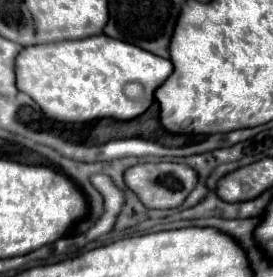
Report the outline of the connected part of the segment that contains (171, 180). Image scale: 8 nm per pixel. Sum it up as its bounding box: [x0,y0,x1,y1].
[124,163,198,209]

